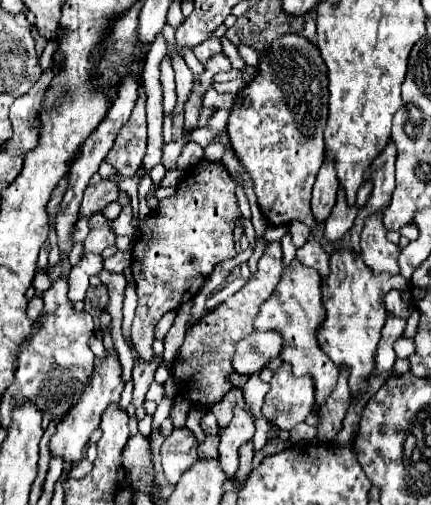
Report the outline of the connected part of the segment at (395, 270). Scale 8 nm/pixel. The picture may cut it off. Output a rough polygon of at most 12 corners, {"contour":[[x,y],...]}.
{"contour":[[381,214],[361,232],[361,258],[373,274],[399,274],[399,248]]}

